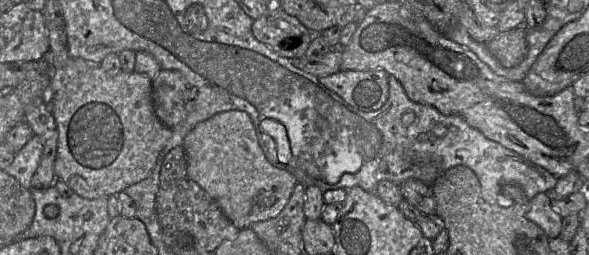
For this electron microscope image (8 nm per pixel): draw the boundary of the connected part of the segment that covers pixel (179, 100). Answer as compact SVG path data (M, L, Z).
M161 69L152 81L152 101L156 116L172 128L191 113L196 88L179 71Z

